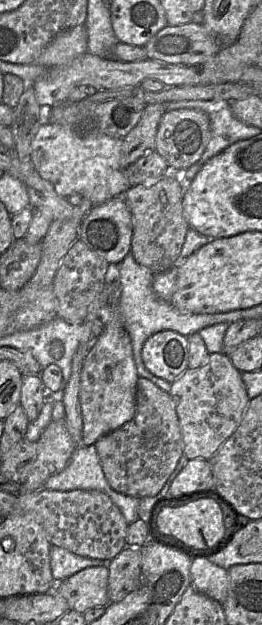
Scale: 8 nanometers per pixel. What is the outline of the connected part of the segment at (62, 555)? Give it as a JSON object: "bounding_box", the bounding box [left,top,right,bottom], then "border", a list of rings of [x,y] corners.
{"bounding_box":[50,545,110,583],"border":[[[51,545],[50,564],[56,583],[89,567],[107,566],[110,561],[88,558],[74,554],[64,548]]]}

